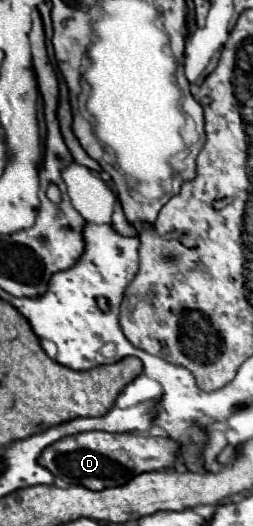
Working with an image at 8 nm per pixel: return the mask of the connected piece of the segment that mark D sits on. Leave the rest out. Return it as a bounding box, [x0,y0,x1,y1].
[39,431,177,489]

